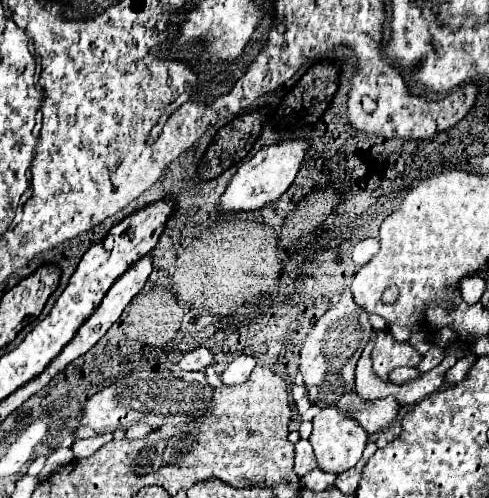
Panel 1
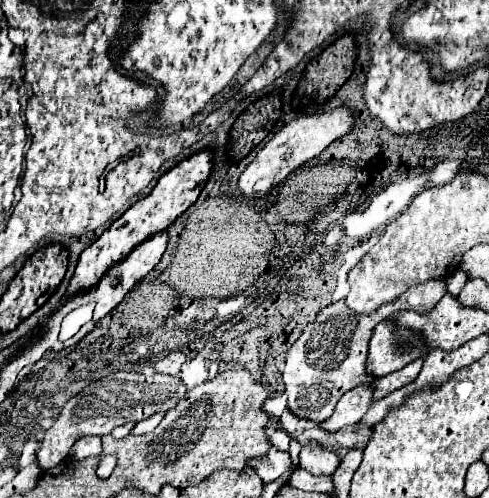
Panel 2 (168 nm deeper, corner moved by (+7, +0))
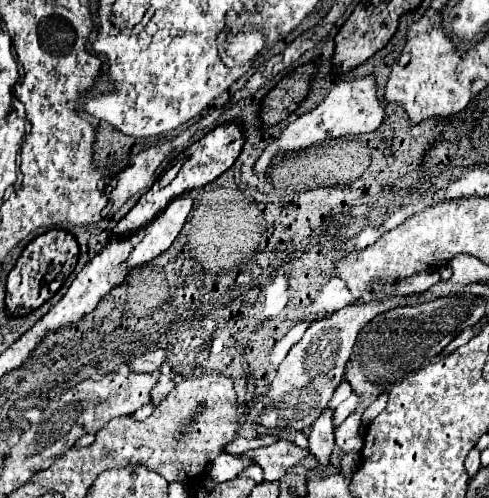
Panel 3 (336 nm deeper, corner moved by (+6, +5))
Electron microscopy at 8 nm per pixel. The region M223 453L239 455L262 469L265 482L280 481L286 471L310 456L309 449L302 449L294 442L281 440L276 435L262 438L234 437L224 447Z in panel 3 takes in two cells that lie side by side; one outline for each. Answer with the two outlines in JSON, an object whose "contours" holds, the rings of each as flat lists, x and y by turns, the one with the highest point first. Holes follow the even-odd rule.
{"contours":[[[244,436,234,437,234,440,230,441,224,447,223,453,230,453,235,455,241,455,250,449,262,447,263,445,272,445,278,442,278,437,274,436,262,436,262,438,244,438]],[[278,439,272,445,250,449,240,455,241,459,247,459,251,464,257,464,262,469,265,482,280,481,286,471,296,463,302,462,306,456,310,456,309,449,302,449,294,442]]]}

